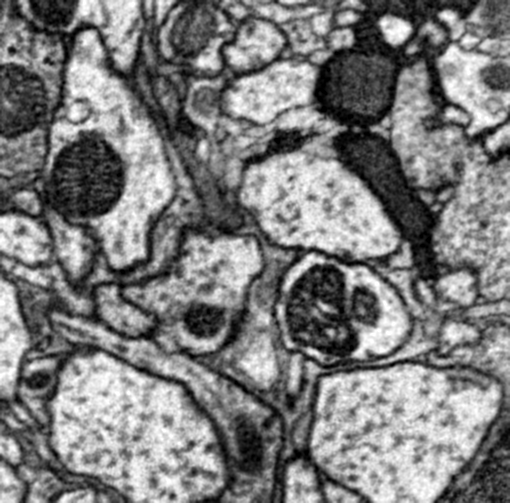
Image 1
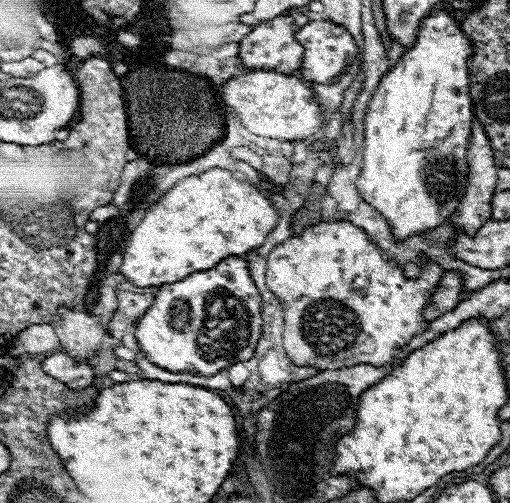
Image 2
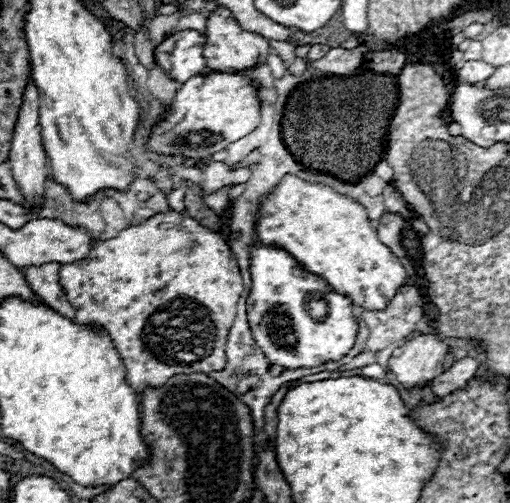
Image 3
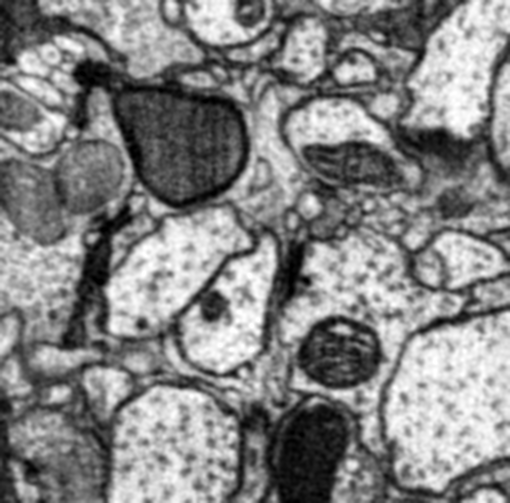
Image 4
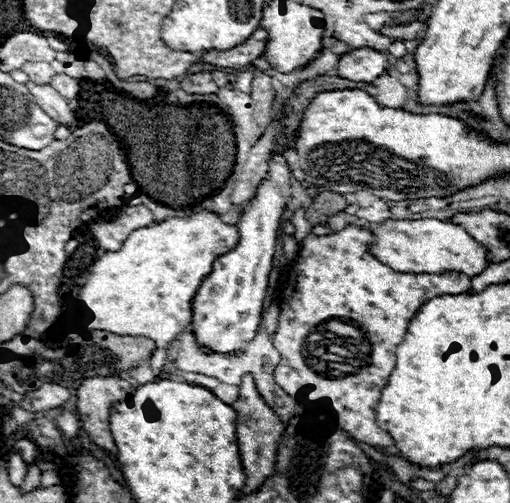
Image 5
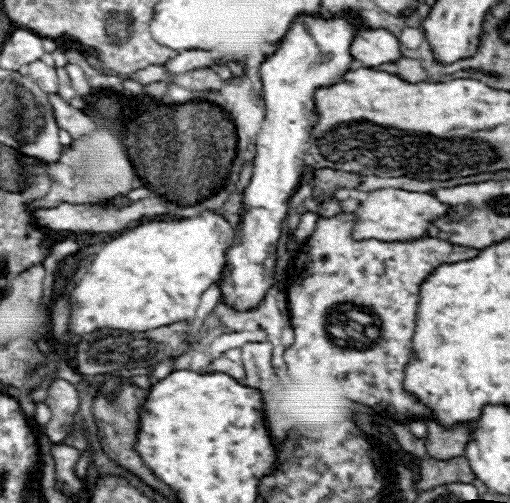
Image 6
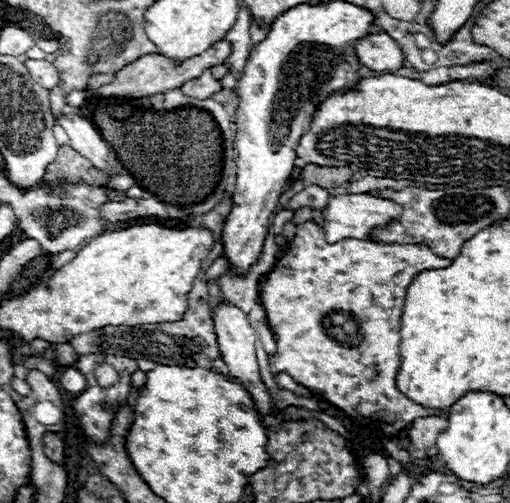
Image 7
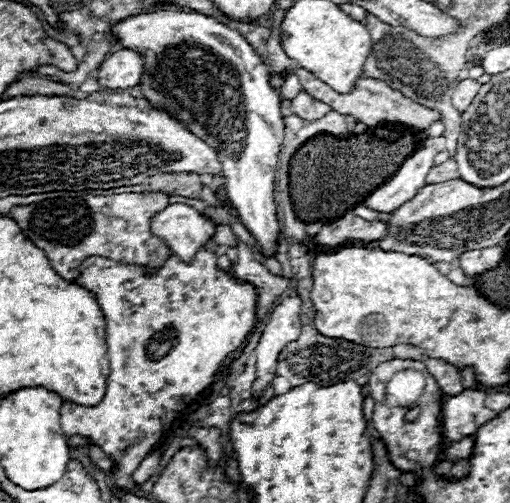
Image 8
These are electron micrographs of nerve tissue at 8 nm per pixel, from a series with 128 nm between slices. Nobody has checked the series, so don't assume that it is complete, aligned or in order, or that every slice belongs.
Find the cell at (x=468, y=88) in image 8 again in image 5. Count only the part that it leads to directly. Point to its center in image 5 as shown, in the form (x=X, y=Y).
(x=41, y=74)

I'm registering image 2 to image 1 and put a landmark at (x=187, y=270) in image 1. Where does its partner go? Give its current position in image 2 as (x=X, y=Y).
(x=344, y=275)

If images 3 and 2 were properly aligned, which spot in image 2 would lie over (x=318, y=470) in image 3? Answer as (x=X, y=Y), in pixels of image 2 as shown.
(x=191, y=470)

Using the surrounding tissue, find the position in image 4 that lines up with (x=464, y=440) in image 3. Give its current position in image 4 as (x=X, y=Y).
(x=52, y=446)

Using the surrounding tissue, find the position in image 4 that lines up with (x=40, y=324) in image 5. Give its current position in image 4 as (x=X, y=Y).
(x=46, y=328)

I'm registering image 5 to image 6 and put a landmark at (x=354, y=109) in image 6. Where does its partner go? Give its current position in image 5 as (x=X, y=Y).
(x=353, y=131)

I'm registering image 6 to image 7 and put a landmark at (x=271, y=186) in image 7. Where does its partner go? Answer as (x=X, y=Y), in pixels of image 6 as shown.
(x=283, y=189)

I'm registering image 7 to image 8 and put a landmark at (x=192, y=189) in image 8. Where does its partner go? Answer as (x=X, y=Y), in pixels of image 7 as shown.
(x=318, y=176)

